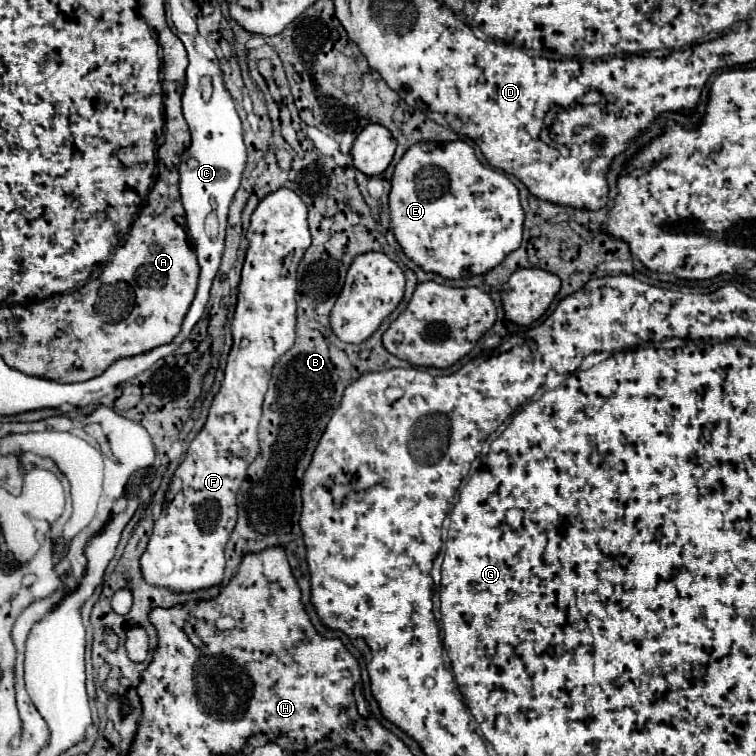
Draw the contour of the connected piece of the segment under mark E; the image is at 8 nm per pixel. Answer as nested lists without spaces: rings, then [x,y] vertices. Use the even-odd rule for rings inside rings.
[[[464,141],[412,145],[394,169],[388,206],[392,233],[404,253],[424,271],[438,273],[446,279],[486,273],[522,243],[524,211],[520,207],[516,185],[506,175],[484,167],[476,159],[474,149]]]

